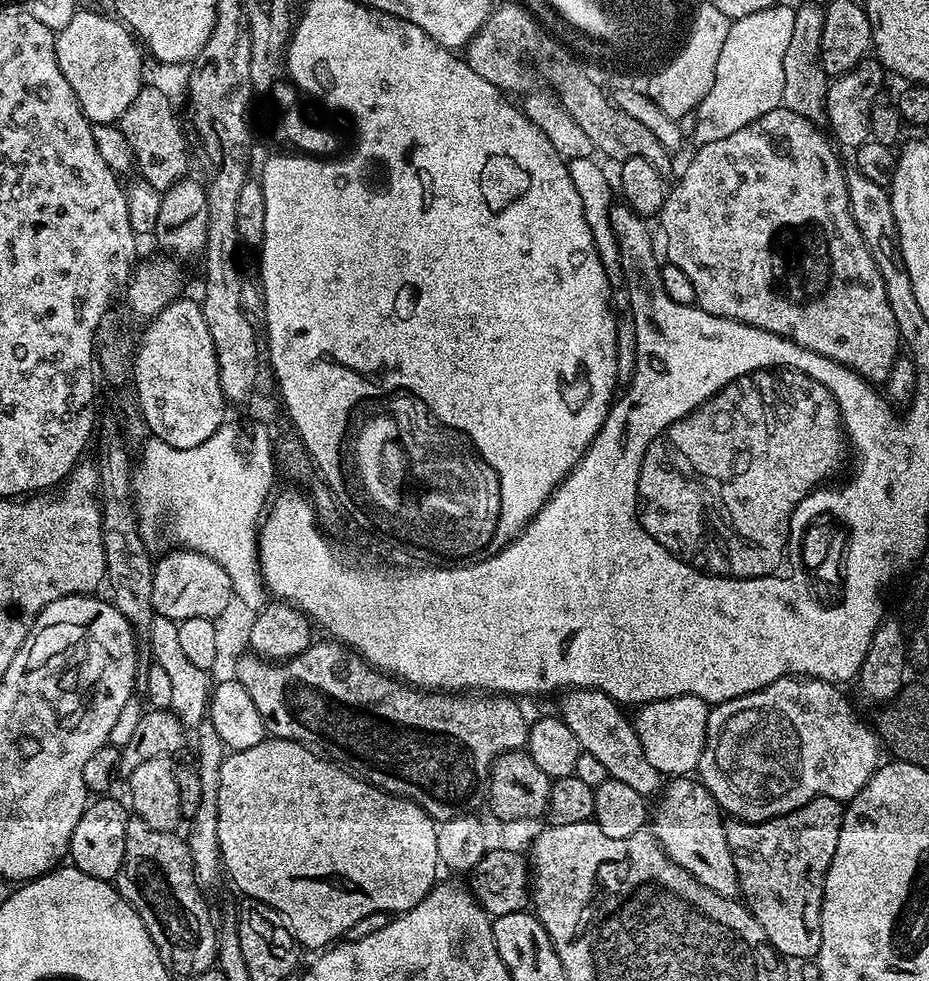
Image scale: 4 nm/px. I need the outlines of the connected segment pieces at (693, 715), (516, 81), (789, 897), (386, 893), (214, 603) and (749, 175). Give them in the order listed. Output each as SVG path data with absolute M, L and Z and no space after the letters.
M675 696L665 700L655 700L653 704L641 704L635 709L634 723L638 738L642 742L642 750L646 750L646 758L654 765L654 770L660 772L661 777L692 776L699 769L702 750L706 742L709 711L709 704L697 696Z
M497 3L478 34L474 34L474 38L466 45L466 59L470 70L474 70L474 74L479 74L481 78L486 78L486 82L505 94L527 93L537 87L532 59L540 48L540 36L542 37L542 32L536 21L519 3Z
M819 796L790 814L762 822L732 818L725 823L726 842L734 858L734 870L738 870L739 895L758 926L762 926L772 949L789 961L813 959L822 946L822 894L826 886L826 870L830 870L834 850L838 850L838 834L842 830L844 810L845 805L841 801Z
M265 738L258 742L258 746L250 746L250 750L228 752L218 774L218 846L223 871L227 879L228 876L232 879L232 884L241 892L241 897L266 902L266 906L284 917L285 924L301 949L327 949L337 943L350 930L350 926L354 926L354 922L366 918L366 914L399 914L418 906L418 902L422 902L422 898L426 898L426 894L438 883L436 868L441 867L441 862L437 827L437 821L428 816L426 810L422 810L422 806L418 806L413 800L375 788L373 784L359 780L347 768L341 768L336 761L329 760L305 744L293 740Z
M174 550L155 561L153 570L153 610L174 621L186 618L216 620L233 603L231 577L226 570L204 553Z
M783 106L770 110L756 121L743 126L734 134L716 142L699 145L696 153L688 160L680 181L668 189L668 197L664 200L662 210L658 214L660 228L664 231L664 248L668 251L667 263L678 266L686 278L694 285L696 304L712 316L721 316L727 320L737 320L743 324L754 326L758 330L766 330L770 334L778 334L814 354L822 354L850 370L854 370L866 381L887 381L896 357L901 355L902 343L898 324L890 310L886 288L882 274L871 257L870 250L855 224L854 215L850 210L850 198L847 196L847 178L845 165L840 164L836 157L837 149L827 135L819 132L813 121L807 120L802 114L794 114Z

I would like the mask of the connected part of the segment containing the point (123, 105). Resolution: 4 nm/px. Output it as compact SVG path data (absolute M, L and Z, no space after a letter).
M77 10L65 28L56 32L58 66L66 74L66 82L70 82L84 117L92 124L120 121L145 83L145 53L137 37L119 19L109 16Z

